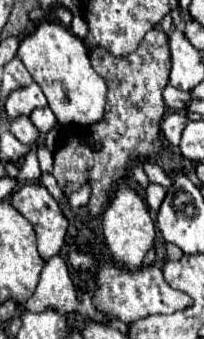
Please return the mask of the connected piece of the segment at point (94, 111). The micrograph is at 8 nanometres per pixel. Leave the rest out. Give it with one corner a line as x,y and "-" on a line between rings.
48,20
40,22
40,26
20,42
18,58
42,88
48,106
60,124
94,126
94,122
102,122
106,112
106,82
92,68
84,42
68,28

